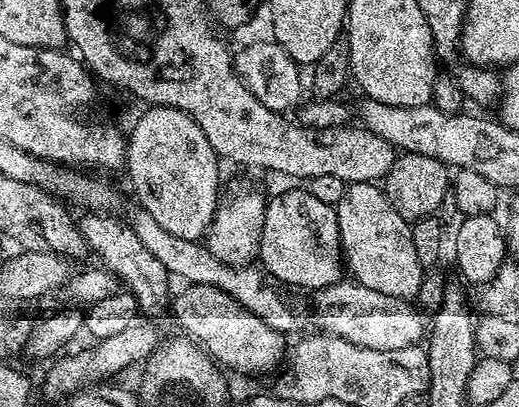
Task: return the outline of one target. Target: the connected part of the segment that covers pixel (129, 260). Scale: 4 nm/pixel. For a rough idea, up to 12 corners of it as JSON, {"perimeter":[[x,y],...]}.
{"perimeter":[[80,219],[87,248],[143,316],[167,314],[169,274],[129,222]]}

